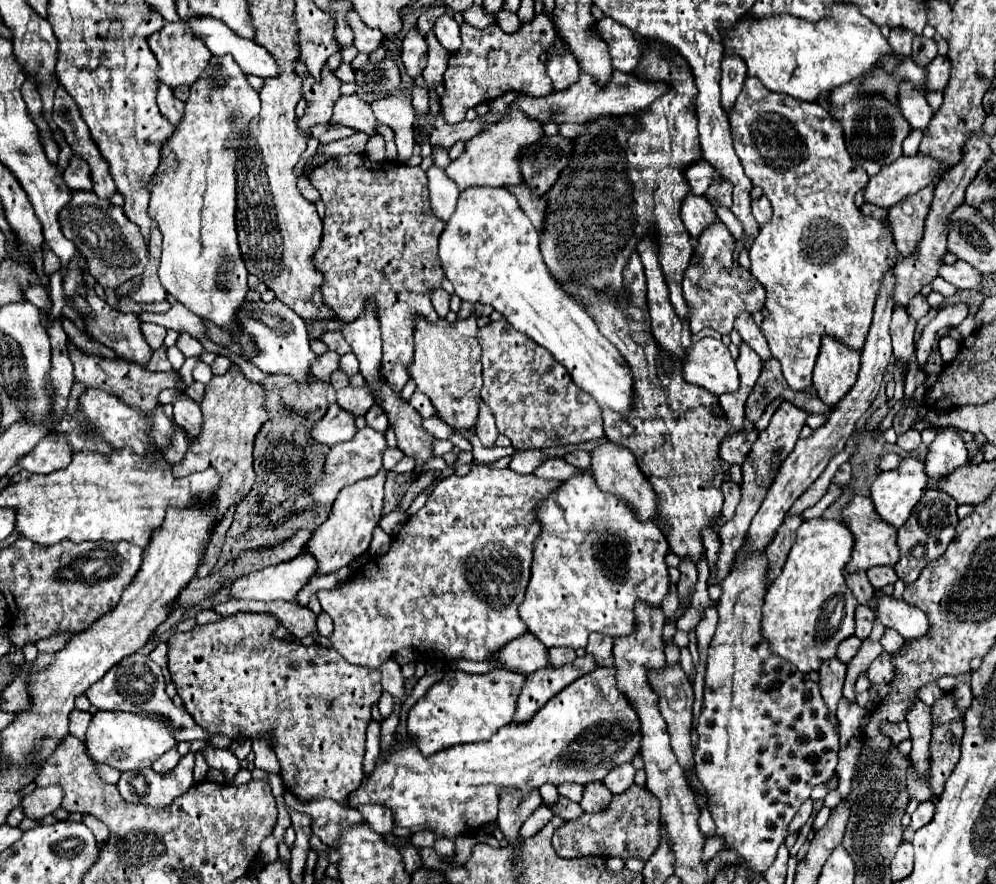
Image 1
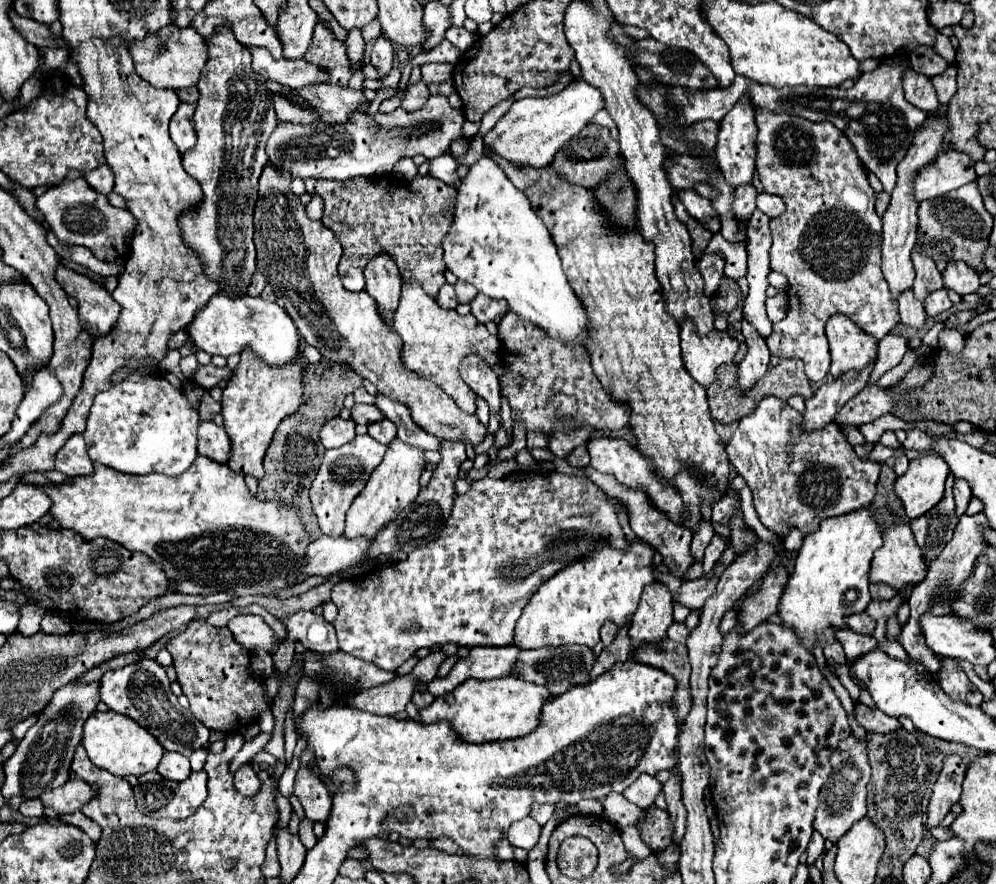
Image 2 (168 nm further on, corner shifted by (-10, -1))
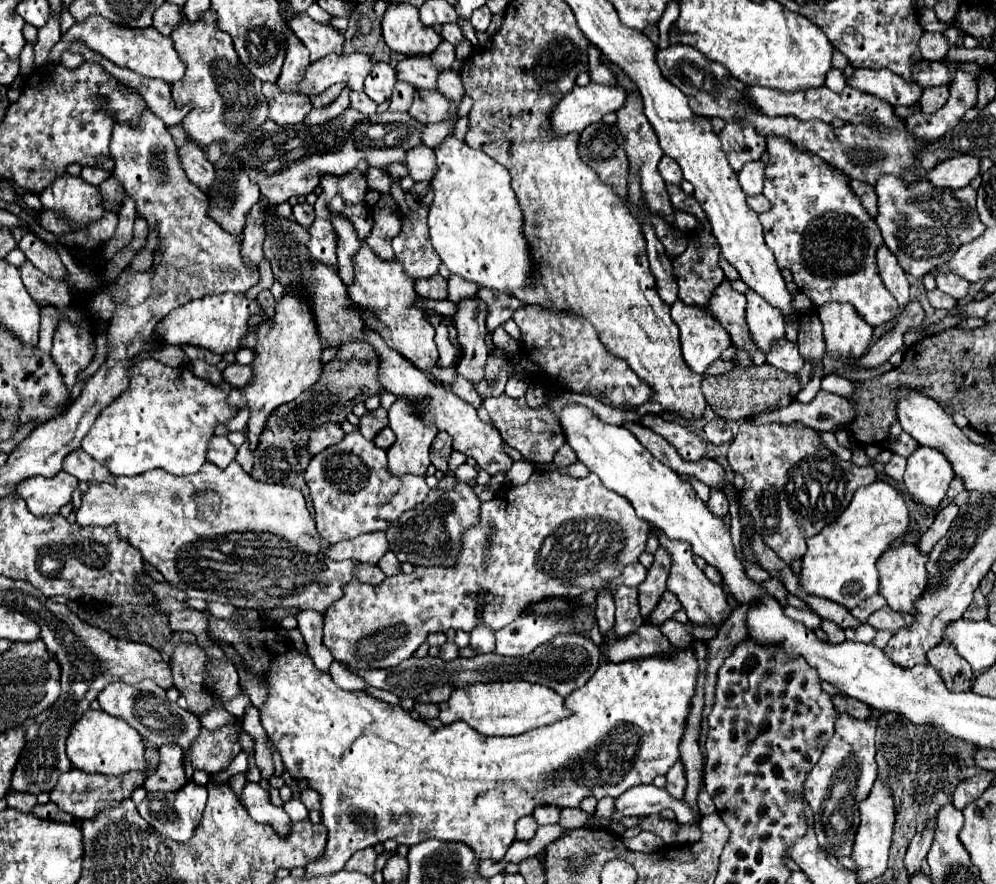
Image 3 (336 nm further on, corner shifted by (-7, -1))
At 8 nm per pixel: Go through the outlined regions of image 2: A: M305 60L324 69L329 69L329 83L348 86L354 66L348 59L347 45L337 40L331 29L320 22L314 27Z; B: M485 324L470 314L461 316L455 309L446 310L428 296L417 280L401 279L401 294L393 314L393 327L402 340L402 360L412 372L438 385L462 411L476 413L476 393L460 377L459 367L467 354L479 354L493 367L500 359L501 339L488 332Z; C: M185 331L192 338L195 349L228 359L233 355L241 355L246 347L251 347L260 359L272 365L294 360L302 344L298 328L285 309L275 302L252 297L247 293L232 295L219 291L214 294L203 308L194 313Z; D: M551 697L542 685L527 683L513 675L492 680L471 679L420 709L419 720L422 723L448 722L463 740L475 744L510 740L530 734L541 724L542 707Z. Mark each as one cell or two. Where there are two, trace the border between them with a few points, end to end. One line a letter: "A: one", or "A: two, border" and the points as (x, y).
A: one
B: one
C: one
D: one

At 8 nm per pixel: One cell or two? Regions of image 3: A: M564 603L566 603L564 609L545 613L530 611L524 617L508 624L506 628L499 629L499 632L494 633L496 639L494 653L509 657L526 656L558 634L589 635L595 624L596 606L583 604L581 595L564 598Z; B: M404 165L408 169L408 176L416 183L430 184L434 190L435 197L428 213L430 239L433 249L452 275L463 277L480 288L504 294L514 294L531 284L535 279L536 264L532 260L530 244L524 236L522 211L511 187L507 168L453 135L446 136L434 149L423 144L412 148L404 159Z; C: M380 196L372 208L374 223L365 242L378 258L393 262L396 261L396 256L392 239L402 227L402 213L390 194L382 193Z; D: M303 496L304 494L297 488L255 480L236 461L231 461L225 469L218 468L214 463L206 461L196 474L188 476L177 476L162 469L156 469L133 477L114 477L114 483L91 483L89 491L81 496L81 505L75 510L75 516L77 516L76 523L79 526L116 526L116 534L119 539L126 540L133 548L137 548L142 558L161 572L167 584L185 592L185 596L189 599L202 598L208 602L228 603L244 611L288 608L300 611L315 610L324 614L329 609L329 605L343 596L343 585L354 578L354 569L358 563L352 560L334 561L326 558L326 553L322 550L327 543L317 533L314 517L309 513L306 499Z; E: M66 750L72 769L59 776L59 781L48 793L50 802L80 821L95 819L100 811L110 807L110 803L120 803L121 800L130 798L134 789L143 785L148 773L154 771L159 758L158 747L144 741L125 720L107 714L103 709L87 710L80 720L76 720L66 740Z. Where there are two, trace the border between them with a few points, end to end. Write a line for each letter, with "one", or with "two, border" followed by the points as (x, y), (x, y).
A: one
B: two, border (434, 149), (436, 170), (429, 180), (430, 183)
C: one
D: one
E: two, border (145, 741), (147, 765), (142, 771), (131, 770), (108, 775), (89, 773), (72, 767)

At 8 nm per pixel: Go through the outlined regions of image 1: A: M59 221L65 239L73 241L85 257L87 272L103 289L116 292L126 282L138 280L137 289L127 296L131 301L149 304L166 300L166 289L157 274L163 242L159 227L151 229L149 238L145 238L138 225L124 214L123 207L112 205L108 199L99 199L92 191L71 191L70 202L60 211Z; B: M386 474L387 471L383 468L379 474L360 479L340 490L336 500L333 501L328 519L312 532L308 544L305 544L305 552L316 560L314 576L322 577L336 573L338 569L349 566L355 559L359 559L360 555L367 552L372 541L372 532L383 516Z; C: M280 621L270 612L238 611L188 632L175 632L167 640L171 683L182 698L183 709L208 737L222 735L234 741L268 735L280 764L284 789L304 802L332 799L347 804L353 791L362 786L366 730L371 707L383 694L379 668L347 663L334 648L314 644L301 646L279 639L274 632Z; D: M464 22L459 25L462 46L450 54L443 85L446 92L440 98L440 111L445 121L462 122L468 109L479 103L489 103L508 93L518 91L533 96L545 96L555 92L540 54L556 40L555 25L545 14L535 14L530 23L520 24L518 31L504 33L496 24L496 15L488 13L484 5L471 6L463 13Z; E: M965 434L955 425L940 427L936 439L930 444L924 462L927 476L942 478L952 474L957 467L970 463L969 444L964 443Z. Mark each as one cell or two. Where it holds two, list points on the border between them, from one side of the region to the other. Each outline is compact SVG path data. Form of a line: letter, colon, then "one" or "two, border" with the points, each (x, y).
A: one
B: one
C: one
D: two, border (465, 20), (478, 28), (495, 24)
E: one

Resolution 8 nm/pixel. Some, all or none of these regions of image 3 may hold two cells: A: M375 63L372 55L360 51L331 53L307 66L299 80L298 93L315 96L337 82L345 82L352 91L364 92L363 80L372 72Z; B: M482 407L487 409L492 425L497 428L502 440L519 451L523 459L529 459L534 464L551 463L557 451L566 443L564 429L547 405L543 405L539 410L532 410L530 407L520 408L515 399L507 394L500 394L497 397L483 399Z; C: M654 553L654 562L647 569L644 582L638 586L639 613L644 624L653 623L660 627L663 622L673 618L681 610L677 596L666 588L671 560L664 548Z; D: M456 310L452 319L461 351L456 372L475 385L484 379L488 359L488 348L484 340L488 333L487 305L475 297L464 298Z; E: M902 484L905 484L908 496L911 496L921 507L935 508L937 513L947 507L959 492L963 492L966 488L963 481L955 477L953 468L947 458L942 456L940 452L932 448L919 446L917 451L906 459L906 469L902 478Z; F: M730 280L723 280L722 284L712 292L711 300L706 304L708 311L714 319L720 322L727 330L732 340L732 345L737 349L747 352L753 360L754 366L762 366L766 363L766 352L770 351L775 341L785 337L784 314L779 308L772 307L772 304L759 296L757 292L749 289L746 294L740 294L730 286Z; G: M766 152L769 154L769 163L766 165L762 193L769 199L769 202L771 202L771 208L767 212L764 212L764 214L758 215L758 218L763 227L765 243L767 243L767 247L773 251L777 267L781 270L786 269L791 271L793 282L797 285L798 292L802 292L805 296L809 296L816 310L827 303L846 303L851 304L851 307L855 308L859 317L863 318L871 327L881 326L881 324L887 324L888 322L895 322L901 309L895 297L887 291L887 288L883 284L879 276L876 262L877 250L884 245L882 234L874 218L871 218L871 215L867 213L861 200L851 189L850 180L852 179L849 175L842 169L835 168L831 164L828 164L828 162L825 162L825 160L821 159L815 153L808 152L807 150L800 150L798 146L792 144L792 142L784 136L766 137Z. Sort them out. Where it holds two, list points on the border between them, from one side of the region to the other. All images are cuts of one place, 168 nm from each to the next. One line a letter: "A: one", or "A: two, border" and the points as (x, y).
A: one
B: one
C: two, border (666, 589), (650, 613), (651, 622)
D: one
E: two, border (954, 476), (948, 484), (943, 499), (938, 506)
F: two, border (745, 294), (746, 307), (744, 317), (750, 339), (761, 352), (765, 353)
G: one

